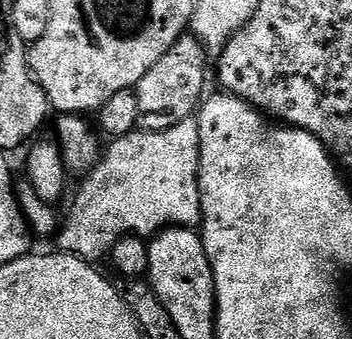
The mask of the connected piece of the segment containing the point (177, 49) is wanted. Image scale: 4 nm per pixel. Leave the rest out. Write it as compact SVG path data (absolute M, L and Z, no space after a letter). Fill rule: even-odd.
M183 36L180 40L176 40L176 44L172 44L172 48L168 48L168 52L164 52L160 60L156 60L156 64L152 64L148 76L144 76L144 80L138 82L136 93L140 100L140 112L142 113L138 121L141 129L145 131L165 130L166 127L174 126L186 118L195 117L196 107L207 93L205 92L206 54L202 51L202 46L203 43L199 39L193 36Z

